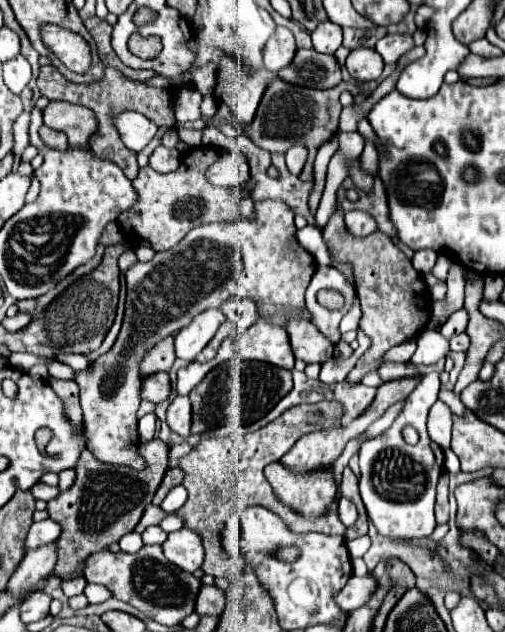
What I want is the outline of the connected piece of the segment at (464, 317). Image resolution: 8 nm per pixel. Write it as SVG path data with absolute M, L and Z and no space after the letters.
M462 308L462 310L458 310L458 312L454 312L454 314L450 316L448 324L444 324L444 326L440 328L440 332L442 332L446 338L450 338L452 334L462 332L462 330L466 328L466 324L468 324L468 312Z

